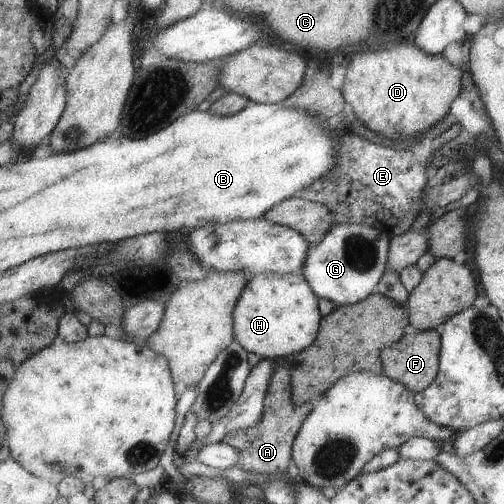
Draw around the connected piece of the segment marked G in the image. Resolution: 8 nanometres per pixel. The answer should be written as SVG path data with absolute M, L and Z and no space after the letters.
M347 223L333 225L321 243L310 246L306 266L302 272L319 298L326 298L335 306L358 303L373 293L375 287L382 281L386 273L391 241L390 234L382 228Z

